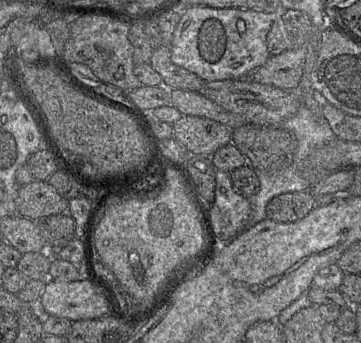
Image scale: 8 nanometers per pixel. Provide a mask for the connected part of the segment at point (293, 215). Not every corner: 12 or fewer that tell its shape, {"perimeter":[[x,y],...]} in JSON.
{"perimeter":[[309,190],[274,197],[267,219],[293,223],[315,207]]}

